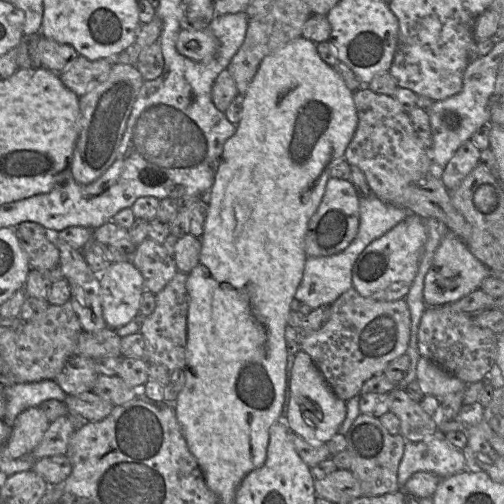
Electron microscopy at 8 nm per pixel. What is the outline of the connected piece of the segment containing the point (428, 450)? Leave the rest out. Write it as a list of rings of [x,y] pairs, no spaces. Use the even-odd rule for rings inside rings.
[[[436,435],[420,442],[406,441],[397,480],[400,490],[416,472],[432,472],[447,478],[468,471],[468,457],[463,450],[449,445],[443,436]]]

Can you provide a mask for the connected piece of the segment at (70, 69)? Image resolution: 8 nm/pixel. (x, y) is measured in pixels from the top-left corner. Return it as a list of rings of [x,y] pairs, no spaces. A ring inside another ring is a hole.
[[[78,55],[58,75],[68,89],[81,97],[105,81],[112,66],[110,59],[89,60]]]

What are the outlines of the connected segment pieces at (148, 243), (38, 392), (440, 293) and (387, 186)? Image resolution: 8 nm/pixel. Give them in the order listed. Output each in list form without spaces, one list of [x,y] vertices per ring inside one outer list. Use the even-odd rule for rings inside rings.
[[[148,238],[137,247],[132,263],[144,278],[144,291],[154,294],[160,292],[178,271],[165,248]]]
[[[54,380],[32,383],[14,383],[4,386],[6,410],[2,421],[12,426],[16,417],[29,407],[38,407],[42,402],[56,399],[64,402],[67,395]]]
[[[447,231],[435,251],[432,264],[424,279],[424,302],[427,307],[452,304],[479,289],[482,281],[488,276],[490,269],[470,252],[463,240]]]
[[[362,86],[353,92],[353,99],[358,125],[345,150],[344,160],[363,172],[373,195],[386,204],[405,208],[404,190],[433,169],[430,150],[423,148],[408,113],[394,97],[374,93]]]

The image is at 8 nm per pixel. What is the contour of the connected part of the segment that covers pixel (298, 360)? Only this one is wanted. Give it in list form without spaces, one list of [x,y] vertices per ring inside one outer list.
[[[298,351],[291,370],[290,399],[284,420],[290,431],[308,443],[327,443],[338,433],[346,414],[346,402],[333,392],[311,357]]]

